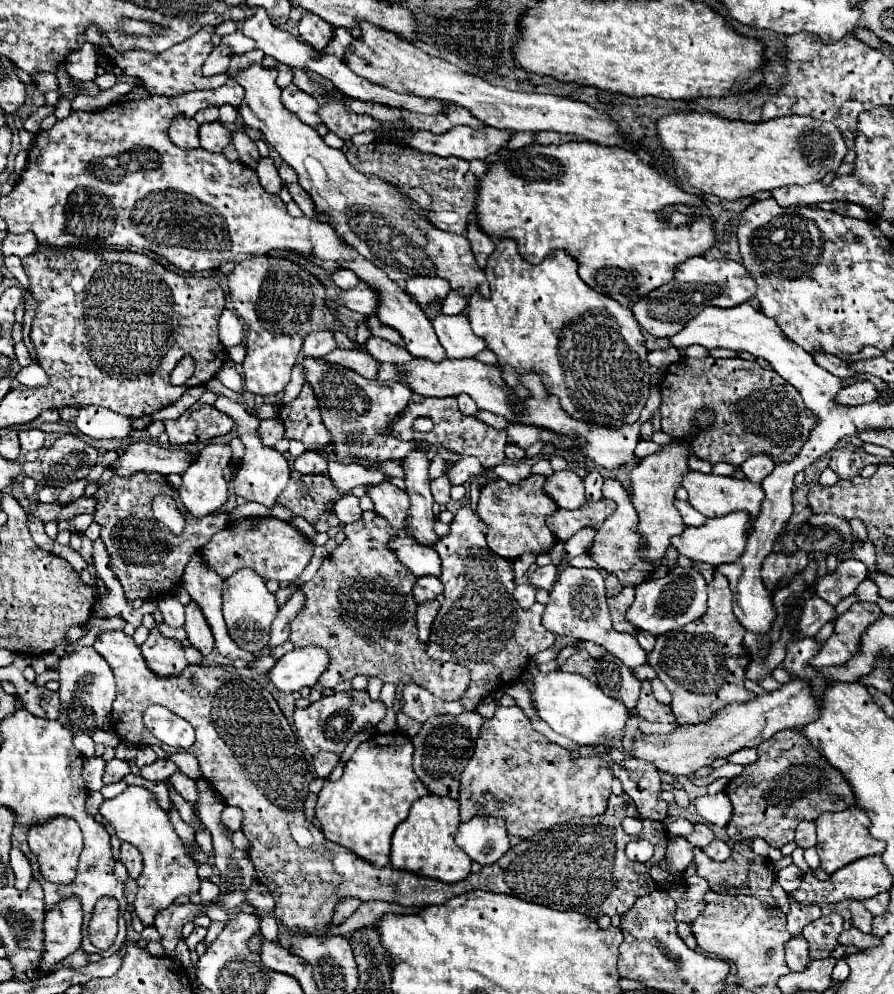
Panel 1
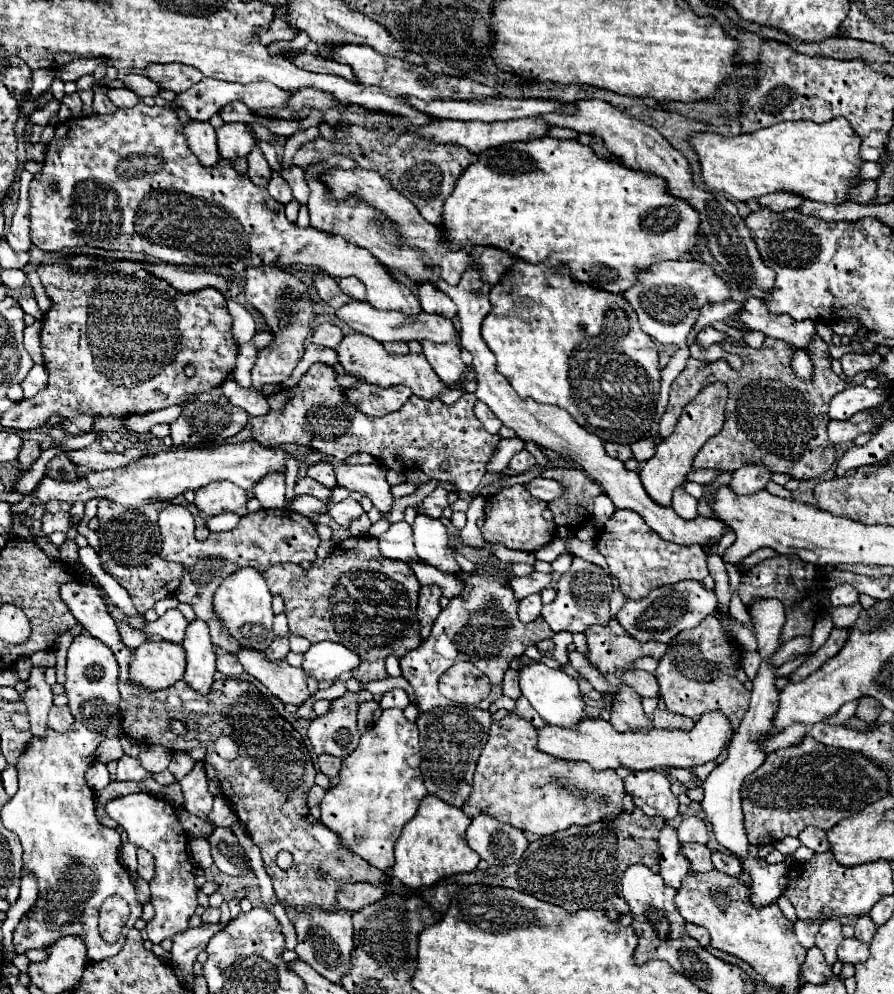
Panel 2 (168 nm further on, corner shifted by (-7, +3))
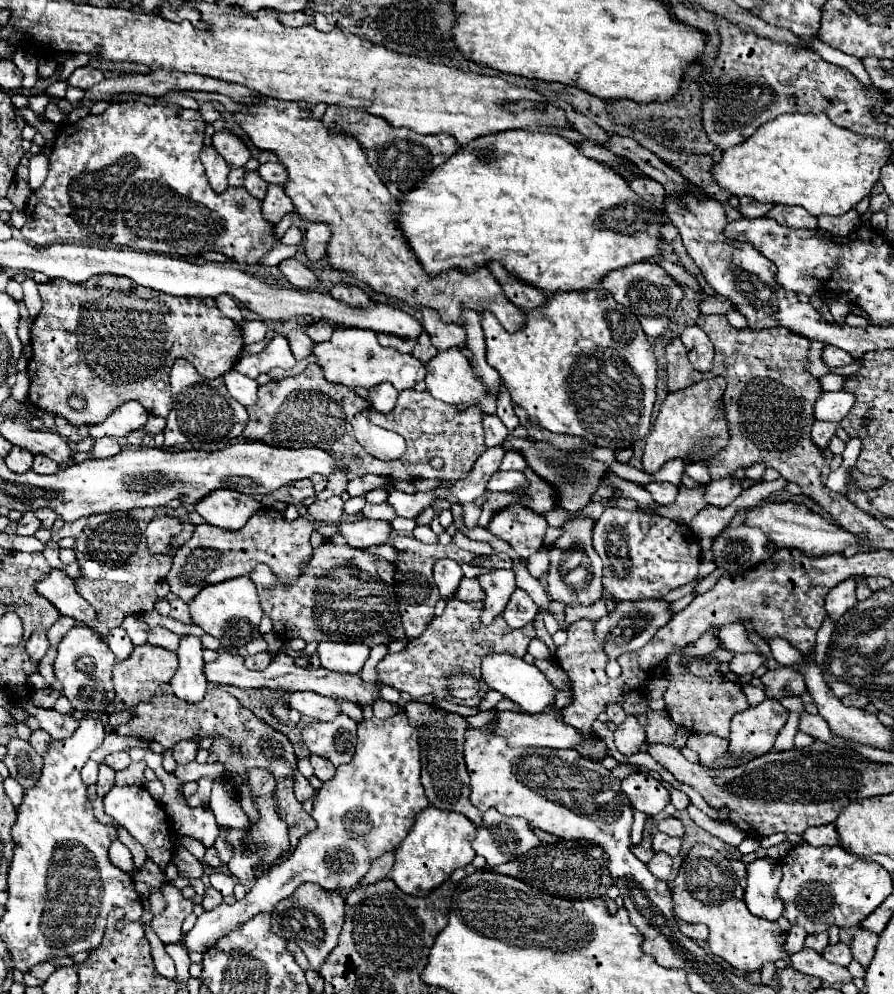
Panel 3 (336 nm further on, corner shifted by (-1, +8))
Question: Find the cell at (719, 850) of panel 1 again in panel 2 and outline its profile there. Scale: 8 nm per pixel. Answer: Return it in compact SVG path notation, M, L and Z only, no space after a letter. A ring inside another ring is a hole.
M714 852L712 862L714 862L716 870L720 870L720 872L724 872L728 876L740 876L742 874L740 860L730 852Z

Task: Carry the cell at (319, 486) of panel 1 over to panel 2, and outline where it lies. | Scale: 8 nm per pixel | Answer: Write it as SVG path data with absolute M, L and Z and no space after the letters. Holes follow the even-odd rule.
M302 478L300 482L296 482L294 492L296 492L298 496L306 496L306 494L308 494L308 496L326 500L332 490L330 490L330 488L324 488L320 482L316 482L316 480L312 480L312 478Z

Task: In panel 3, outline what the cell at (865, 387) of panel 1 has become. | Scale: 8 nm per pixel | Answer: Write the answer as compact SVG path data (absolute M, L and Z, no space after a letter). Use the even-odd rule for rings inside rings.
M834 391L834 393L822 393L818 397L818 403L814 405L814 415L820 421L842 421L848 411L852 409L856 397L850 391Z

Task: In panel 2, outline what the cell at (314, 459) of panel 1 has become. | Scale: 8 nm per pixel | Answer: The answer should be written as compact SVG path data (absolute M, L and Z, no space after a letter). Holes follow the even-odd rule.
M318 462L314 466L310 466L306 470L306 476L314 478L316 482L324 484L326 488L336 488L336 478L334 478L334 472L332 472L332 464L326 464L326 462Z

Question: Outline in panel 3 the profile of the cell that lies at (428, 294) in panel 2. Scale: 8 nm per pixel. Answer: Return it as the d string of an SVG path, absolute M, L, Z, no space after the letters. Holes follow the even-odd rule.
M420 307L420 313L416 313L416 315L422 317L424 331L430 333L432 343L434 343L436 349L446 349L446 347L464 347L466 331L462 331L460 325L442 321L440 313L438 313L436 309L430 309L430 307Z

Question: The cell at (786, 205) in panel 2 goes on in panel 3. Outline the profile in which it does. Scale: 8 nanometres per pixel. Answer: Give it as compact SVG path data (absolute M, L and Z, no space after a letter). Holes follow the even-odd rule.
M742 197L738 211L740 211L742 215L746 215L746 217L764 217L764 215L768 215L768 211L770 211L772 207L774 207L772 203L758 203L756 199Z

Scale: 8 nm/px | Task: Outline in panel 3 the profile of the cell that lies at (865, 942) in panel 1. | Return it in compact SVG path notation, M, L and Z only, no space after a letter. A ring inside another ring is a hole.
M836 943L836 945L828 945L826 951L822 953L822 957L826 957L830 963L836 963L836 965L842 965L842 967L848 967L850 961L854 959L852 957L852 951L846 943Z

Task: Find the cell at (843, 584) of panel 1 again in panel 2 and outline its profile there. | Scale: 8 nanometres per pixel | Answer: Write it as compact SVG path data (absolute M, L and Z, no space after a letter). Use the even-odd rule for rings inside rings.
M840 584L834 590L830 590L830 602L834 608L852 606L854 602L858 602L858 592L850 584Z

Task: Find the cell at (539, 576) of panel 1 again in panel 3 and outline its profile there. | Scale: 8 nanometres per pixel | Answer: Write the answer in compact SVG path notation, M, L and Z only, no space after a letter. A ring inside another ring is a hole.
M496 569L476 577L486 593L484 613L480 615L482 625L490 625L498 613L504 611L510 595L516 589L516 573L514 569Z

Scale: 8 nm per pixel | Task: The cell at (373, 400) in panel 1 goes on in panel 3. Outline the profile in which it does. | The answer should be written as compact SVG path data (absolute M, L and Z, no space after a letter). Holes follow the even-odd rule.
M380 383L378 387L372 387L370 389L368 405L370 405L372 411L388 413L390 409L394 409L396 399L398 399L398 391L390 383Z

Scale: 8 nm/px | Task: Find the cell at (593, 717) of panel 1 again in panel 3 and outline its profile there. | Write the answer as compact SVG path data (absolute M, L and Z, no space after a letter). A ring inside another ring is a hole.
M490 655L482 661L482 679L490 685L490 689L500 691L514 703L518 703L526 713L540 713L554 705L558 689L548 681L548 677L536 667L526 663L520 657L512 655Z

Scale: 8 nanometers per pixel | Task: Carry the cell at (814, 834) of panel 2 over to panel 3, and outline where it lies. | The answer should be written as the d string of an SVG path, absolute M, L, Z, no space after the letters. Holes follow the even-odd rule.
M834 825L808 827L808 831L802 833L802 839L810 845L838 845L838 833Z

